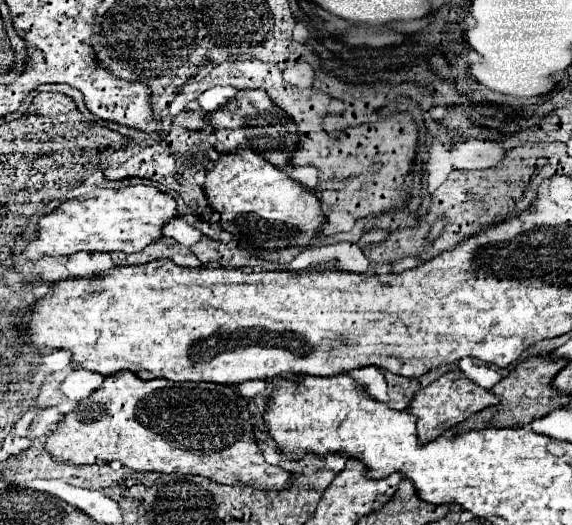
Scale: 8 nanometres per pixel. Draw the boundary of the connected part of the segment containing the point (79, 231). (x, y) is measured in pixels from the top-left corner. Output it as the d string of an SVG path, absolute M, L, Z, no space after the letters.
M130 185L122 189L94 189L78 199L70 199L62 203L58 209L46 213L38 221L38 235L30 241L22 255L30 261L40 259L42 255L72 255L78 251L122 251L122 253L138 253L148 243L162 237L162 227L168 219L176 217L176 199L168 193L158 191L154 185Z

